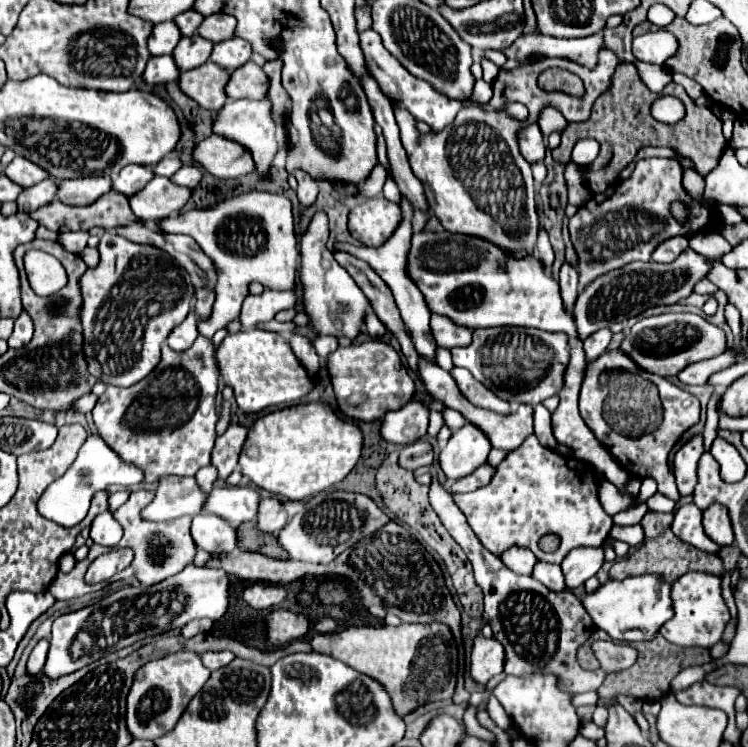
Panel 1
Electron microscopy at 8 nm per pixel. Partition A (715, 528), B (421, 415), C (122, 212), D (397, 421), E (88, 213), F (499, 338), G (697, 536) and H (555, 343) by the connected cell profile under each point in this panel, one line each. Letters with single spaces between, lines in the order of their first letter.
A
B D
C E
F H
G

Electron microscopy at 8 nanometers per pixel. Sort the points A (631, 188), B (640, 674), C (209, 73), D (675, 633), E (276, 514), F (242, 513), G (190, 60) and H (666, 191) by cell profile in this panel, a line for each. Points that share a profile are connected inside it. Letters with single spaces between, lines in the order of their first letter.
A H
B
C
D
E
F
G

